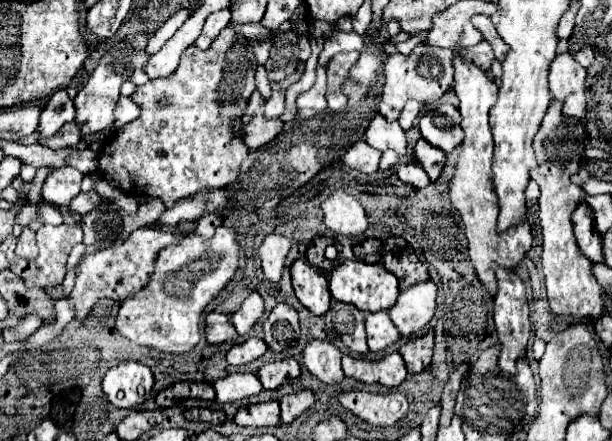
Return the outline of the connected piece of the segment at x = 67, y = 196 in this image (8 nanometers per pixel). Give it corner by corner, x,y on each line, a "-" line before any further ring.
72,166
56,168
48,174
44,182
42,198
52,204
68,206
70,200
80,194
80,182
82,182
82,174
76,168

